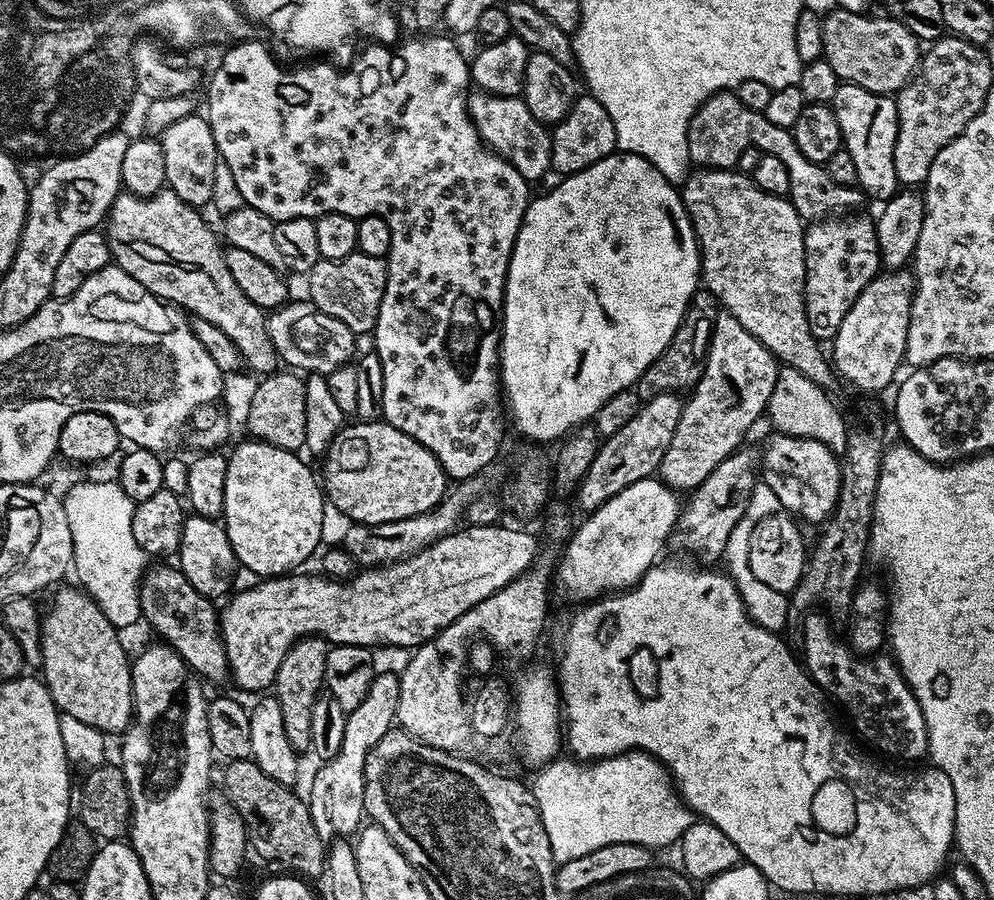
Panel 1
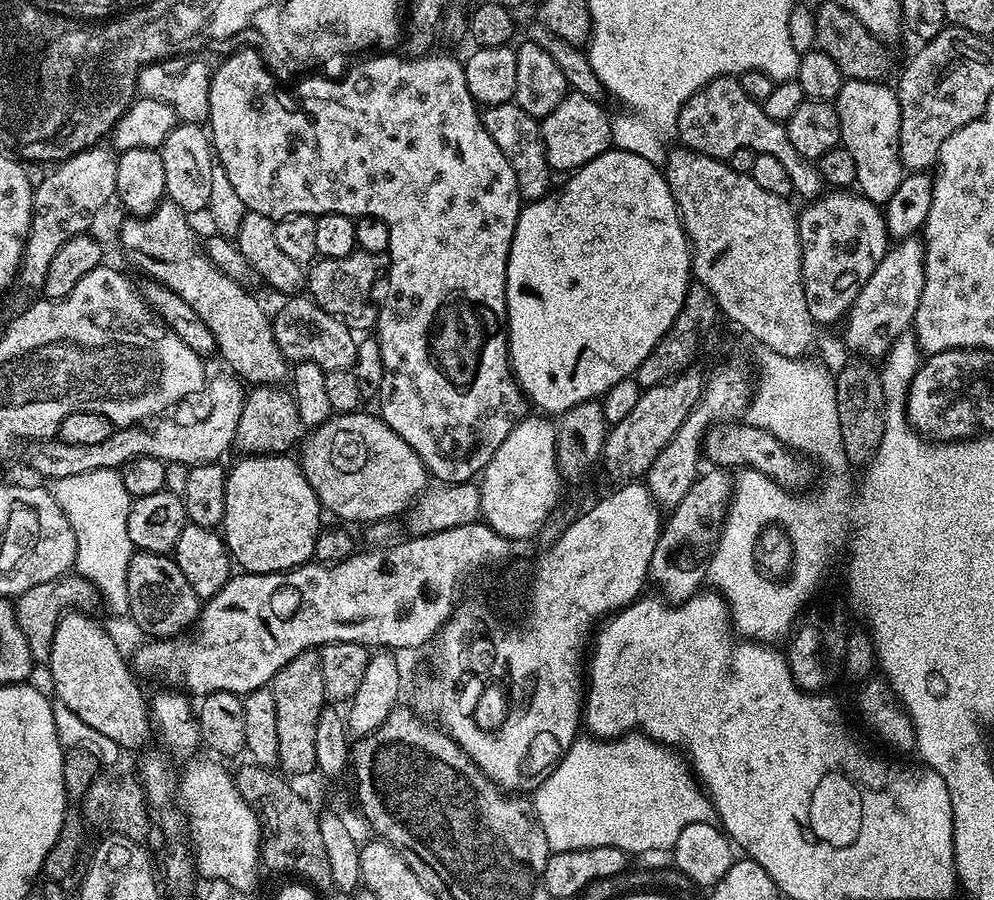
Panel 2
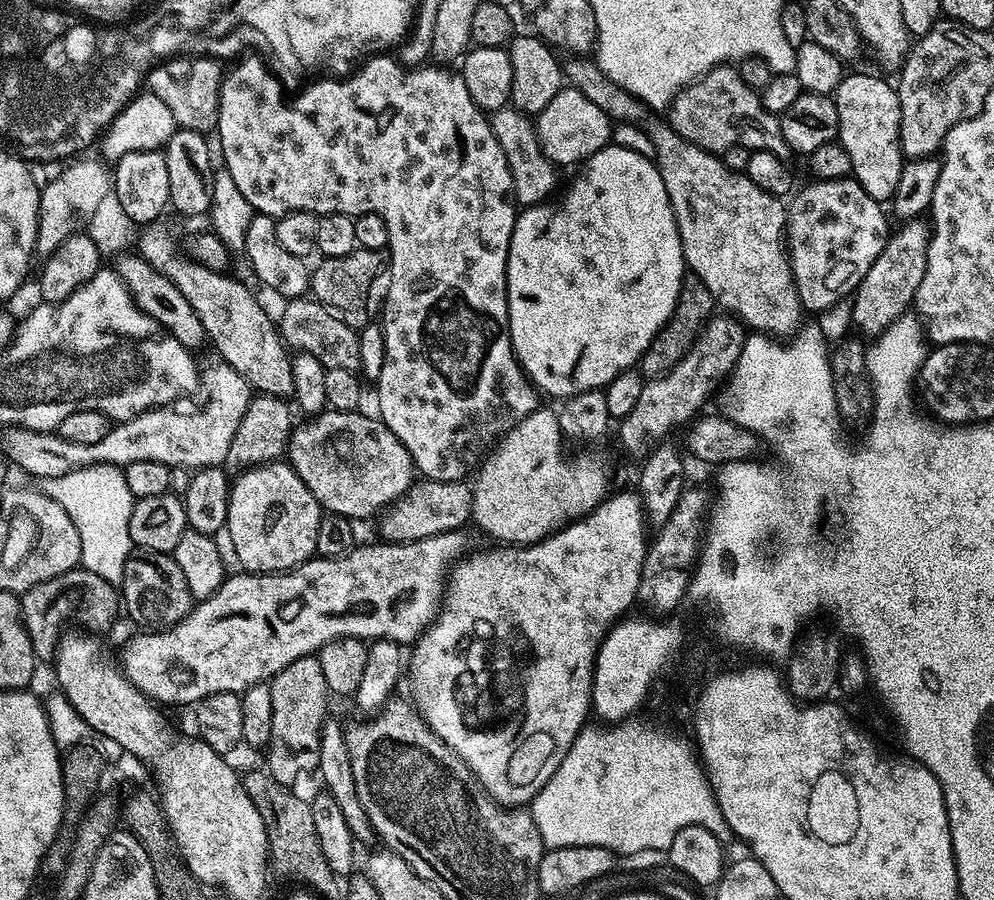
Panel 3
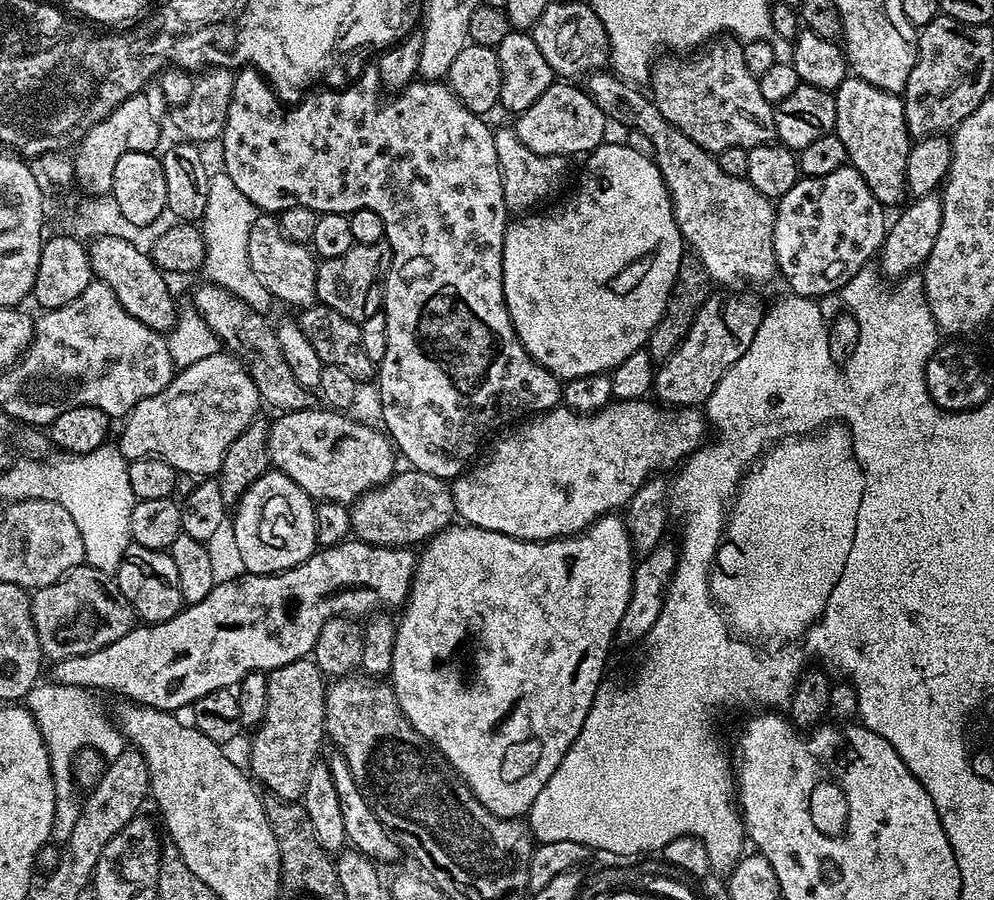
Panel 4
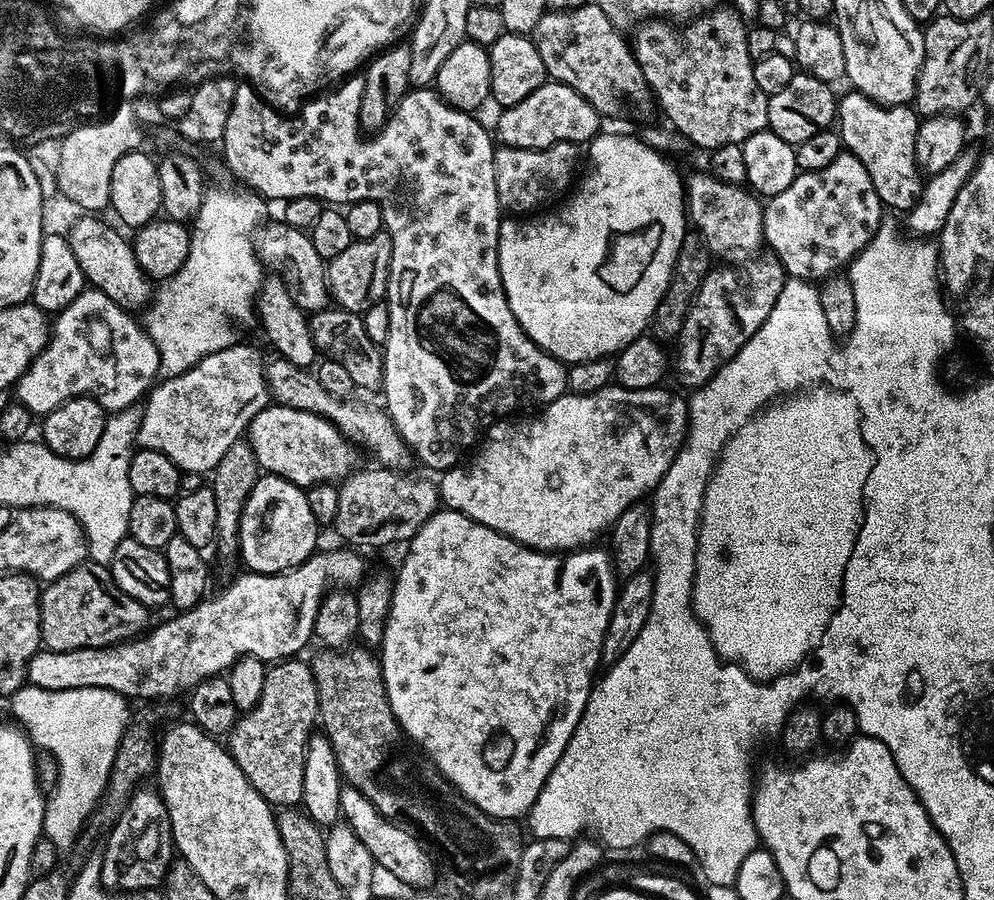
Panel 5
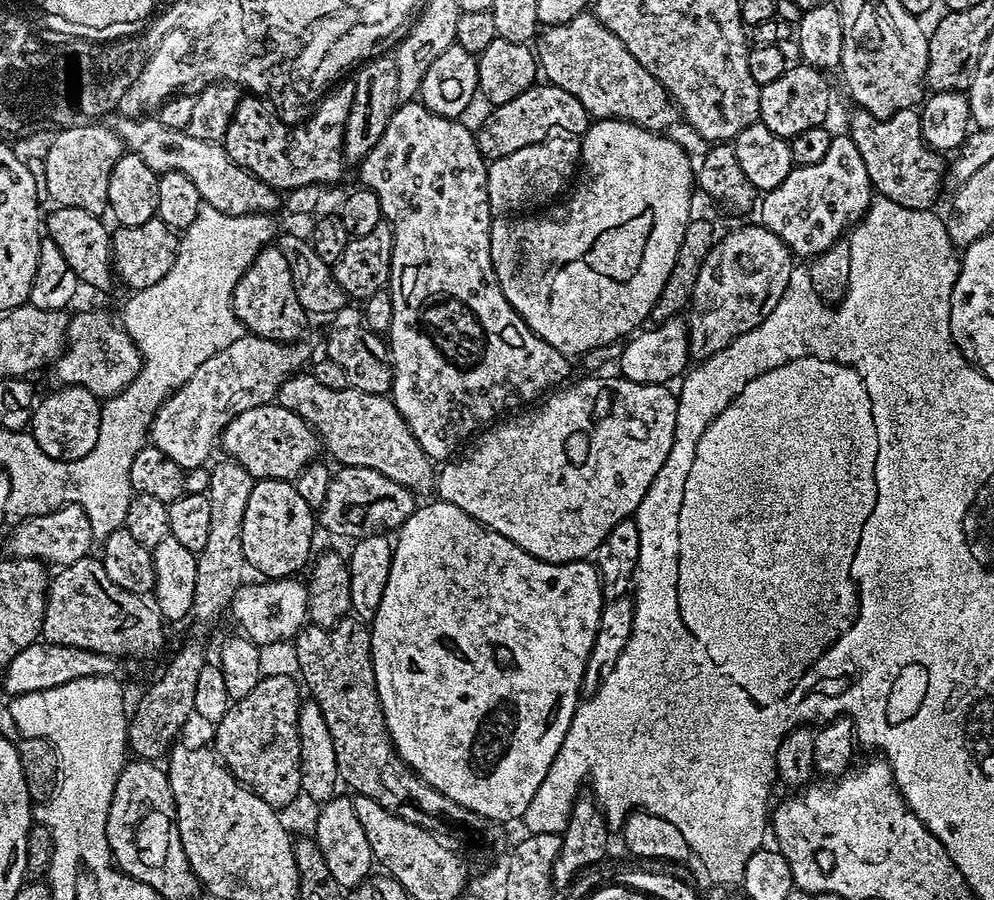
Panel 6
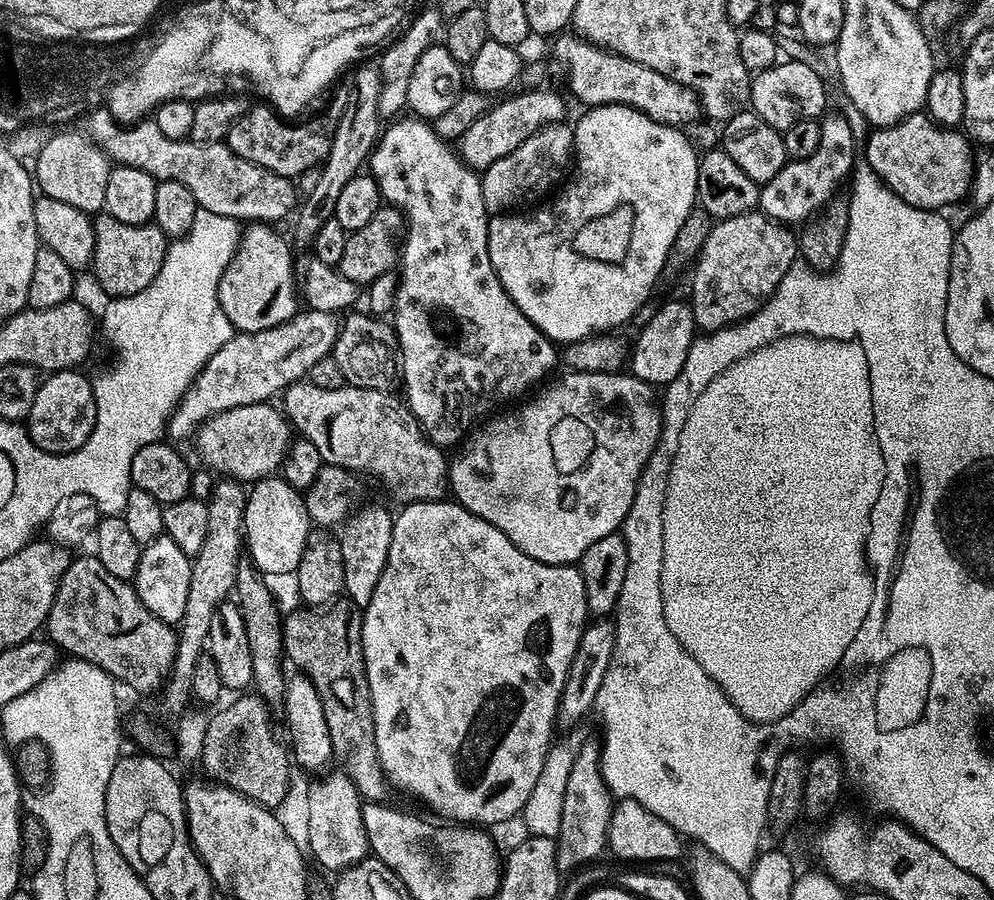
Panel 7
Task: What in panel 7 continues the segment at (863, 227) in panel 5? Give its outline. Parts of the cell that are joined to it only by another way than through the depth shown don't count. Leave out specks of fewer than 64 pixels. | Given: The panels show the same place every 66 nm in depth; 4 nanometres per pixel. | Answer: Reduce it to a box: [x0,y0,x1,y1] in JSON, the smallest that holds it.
[759,115,858,226]

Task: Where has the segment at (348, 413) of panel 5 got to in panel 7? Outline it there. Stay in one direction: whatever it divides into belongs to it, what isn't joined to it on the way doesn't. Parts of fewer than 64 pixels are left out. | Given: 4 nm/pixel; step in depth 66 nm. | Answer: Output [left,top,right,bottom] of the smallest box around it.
[282,378,449,502]

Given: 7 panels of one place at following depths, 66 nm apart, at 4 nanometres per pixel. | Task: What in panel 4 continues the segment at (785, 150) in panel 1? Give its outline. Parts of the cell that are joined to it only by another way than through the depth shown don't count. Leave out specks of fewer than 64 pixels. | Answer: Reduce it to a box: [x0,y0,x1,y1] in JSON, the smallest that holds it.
[650,38,776,154]

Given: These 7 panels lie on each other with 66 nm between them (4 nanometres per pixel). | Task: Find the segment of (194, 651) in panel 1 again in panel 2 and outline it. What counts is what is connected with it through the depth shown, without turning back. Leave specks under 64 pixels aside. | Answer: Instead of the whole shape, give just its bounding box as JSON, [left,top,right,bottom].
[126,551,202,638]

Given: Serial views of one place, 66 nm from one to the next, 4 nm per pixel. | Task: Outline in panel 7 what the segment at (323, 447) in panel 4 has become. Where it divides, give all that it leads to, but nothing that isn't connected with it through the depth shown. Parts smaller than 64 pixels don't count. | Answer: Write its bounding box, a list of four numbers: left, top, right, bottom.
[194,403,294,482]

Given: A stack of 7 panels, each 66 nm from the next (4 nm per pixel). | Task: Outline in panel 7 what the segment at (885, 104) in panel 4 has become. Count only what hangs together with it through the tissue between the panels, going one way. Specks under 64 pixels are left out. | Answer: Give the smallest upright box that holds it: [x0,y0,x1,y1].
[862,112,974,210]

